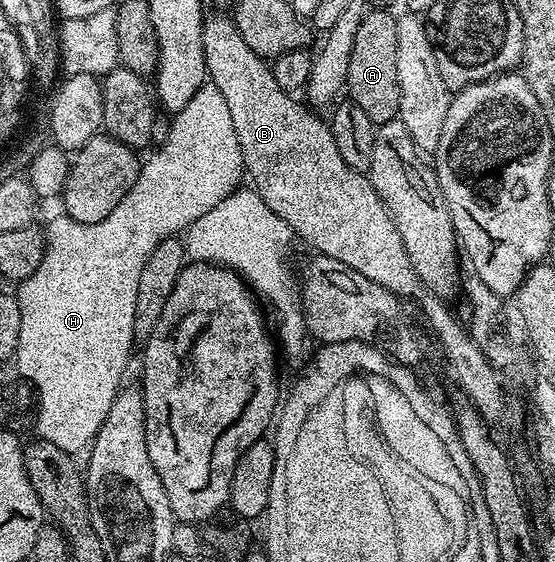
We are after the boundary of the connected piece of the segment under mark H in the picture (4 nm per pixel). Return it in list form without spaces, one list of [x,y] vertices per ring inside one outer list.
[[[209,82],[203,84],[200,90],[196,90],[196,94],[192,94],[192,98],[188,100],[188,106],[184,106],[184,110],[173,113],[171,120],[174,121],[171,122],[170,129],[166,132],[166,141],[147,160],[145,157],[141,161],[138,177],[132,190],[128,190],[128,194],[124,194],[124,198],[120,198],[120,202],[116,202],[116,210],[112,210],[112,214],[108,214],[108,218],[91,224],[76,222],[71,216],[59,214],[50,225],[45,225],[46,249],[42,255],[40,266],[35,268],[34,273],[26,280],[17,285],[16,295],[20,306],[20,342],[18,343],[16,365],[18,364],[18,372],[22,375],[19,377],[25,383],[34,385],[34,391],[38,394],[36,432],[41,439],[52,442],[52,446],[60,446],[60,450],[71,454],[85,453],[93,444],[119,388],[123,387],[122,375],[125,374],[126,367],[130,364],[130,351],[136,347],[134,339],[136,286],[140,286],[140,270],[144,270],[144,262],[148,262],[148,254],[152,254],[152,250],[156,250],[156,246],[160,246],[162,240],[169,240],[185,233],[190,224],[196,222],[196,218],[201,218],[204,214],[208,214],[208,210],[212,210],[212,206],[224,202],[224,198],[228,198],[228,194],[235,192],[244,180],[240,142],[236,138],[236,129],[232,126],[232,113],[228,110],[228,102],[224,102],[224,94],[220,94],[220,90],[216,90],[214,84]]]

